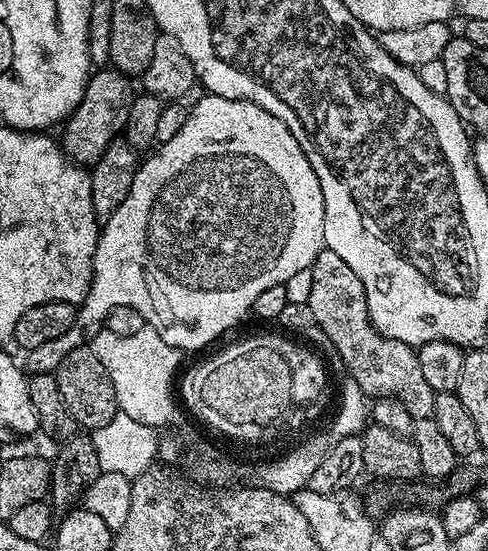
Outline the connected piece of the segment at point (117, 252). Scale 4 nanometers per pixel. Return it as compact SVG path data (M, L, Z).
M204 93L203 99L187 111L185 124L181 124L181 132L173 136L173 140L162 143L156 154L144 157L140 161L137 172L133 176L133 188L129 188L129 196L121 200L121 208L113 212L102 223L99 231L99 243L95 253L95 267L91 277L91 290L87 299L81 303L77 310L80 323L87 326L98 327L106 323L109 312L114 306L128 306L141 312L144 323L150 329L156 330L173 348L180 352L199 350L210 342L215 342L226 330L231 330L243 317L251 314L251 305L265 288L285 286L297 272L311 269L313 260L325 248L325 196L321 196L321 180L317 180L317 172L313 172L313 164L309 164L309 156L301 152L301 144L293 140L293 132L285 128L277 116L265 112L252 102L245 100L229 100L225 96Z

